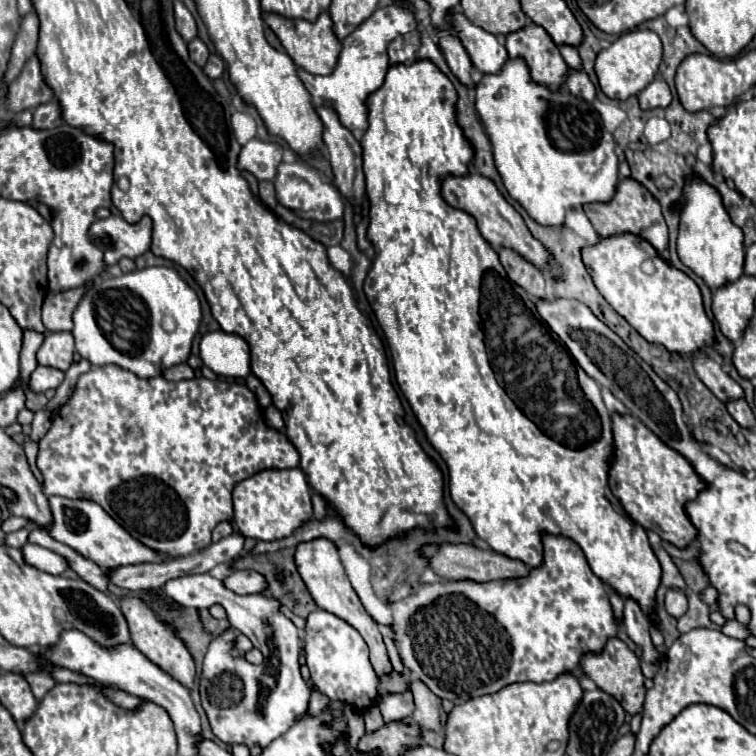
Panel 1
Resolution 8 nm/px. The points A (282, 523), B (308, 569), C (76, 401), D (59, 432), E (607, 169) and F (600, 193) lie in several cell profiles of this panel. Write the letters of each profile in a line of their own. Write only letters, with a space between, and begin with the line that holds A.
A
B
C D
E F

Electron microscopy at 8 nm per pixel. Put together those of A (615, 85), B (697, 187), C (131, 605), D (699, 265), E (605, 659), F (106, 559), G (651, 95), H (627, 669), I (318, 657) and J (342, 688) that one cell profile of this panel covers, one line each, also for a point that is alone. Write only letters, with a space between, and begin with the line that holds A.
A
B D
C
E H
F
G
I J

